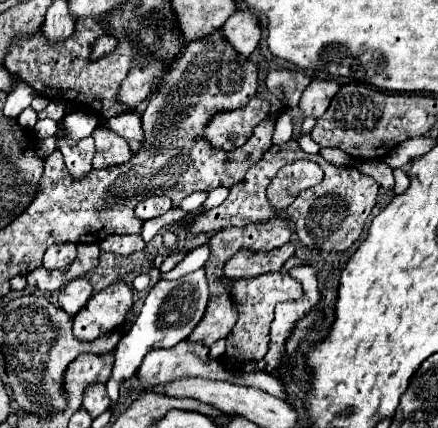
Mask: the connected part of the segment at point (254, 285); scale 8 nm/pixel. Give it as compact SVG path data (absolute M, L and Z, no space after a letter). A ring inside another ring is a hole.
M286 269L264 273L252 279L226 279L226 285L230 287L234 303L238 305L240 311L238 323L226 337L226 355L230 355L230 359L242 359L242 361L264 359L270 345L270 323L274 319L276 303L302 297L302 285L294 277L290 277Z

